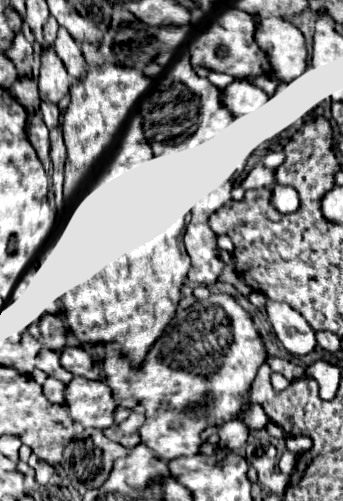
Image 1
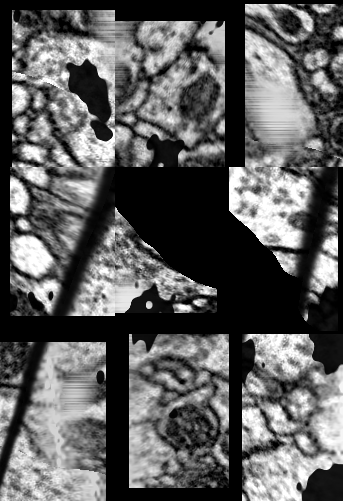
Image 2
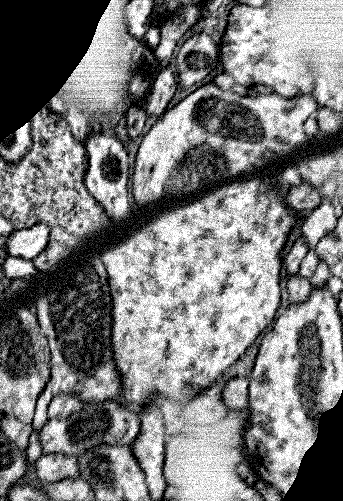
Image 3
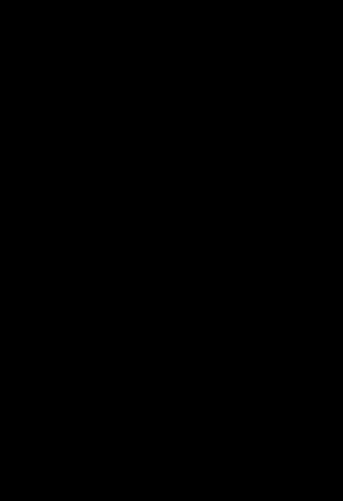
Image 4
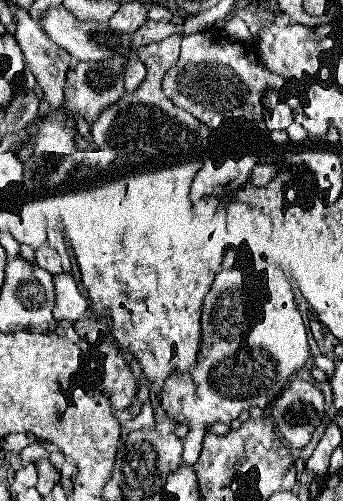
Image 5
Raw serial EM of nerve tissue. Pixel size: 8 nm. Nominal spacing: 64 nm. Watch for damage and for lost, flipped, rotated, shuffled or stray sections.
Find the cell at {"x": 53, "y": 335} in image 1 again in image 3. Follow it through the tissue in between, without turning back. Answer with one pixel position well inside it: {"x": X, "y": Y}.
{"x": 293, "y": 257}

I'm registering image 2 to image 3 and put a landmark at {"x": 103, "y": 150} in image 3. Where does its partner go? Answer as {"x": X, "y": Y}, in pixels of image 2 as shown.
{"x": 307, "y": 22}

